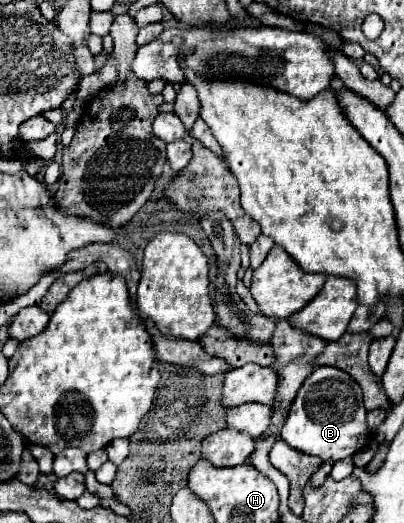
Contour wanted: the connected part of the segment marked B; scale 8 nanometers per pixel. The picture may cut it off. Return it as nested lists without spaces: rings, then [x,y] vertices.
[[[316,366],[292,402],[288,420],[282,426],[282,440],[304,454],[320,456],[324,462],[330,458],[336,462],[362,450],[368,444],[368,428],[362,390],[356,380],[340,368]]]

